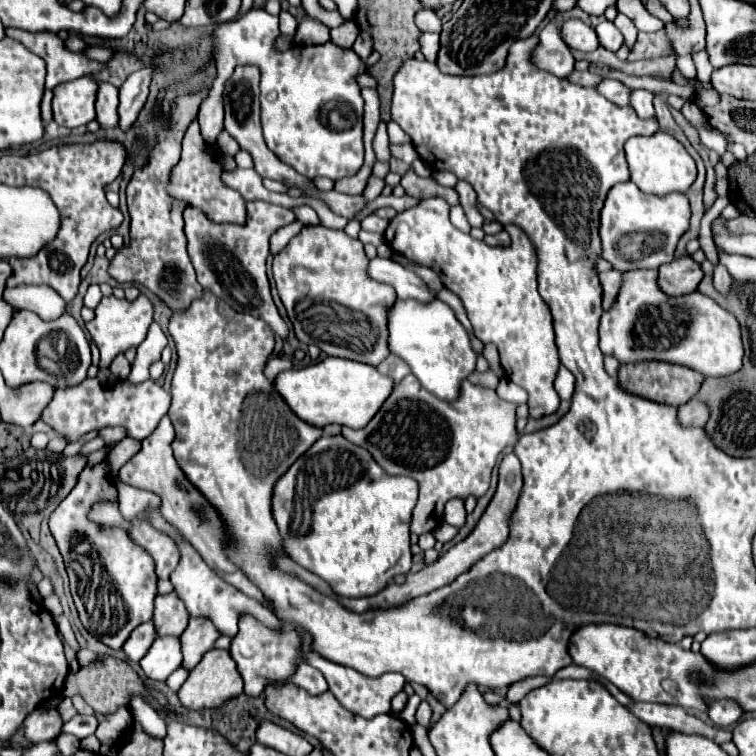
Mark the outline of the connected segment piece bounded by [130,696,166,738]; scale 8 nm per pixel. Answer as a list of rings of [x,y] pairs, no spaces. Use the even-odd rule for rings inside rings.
[[[134,696],[130,702],[132,708],[132,716],[134,720],[138,720],[142,724],[142,728],[154,736],[154,738],[164,738],[166,736],[166,722],[164,718],[140,696]]]

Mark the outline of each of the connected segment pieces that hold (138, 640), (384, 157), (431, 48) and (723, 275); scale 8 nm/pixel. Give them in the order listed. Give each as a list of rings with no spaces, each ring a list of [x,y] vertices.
[[[144,622],[142,626],[138,626],[138,630],[134,630],[134,634],[130,634],[130,638],[124,644],[124,652],[128,654],[130,660],[138,662],[142,660],[142,656],[146,656],[154,640],[156,640],[154,622]]]
[[[384,122],[378,126],[376,138],[374,138],[374,152],[376,152],[376,158],[378,158],[378,160],[382,160],[382,162],[388,162],[388,160],[390,160],[388,134],[386,134],[386,124],[384,124]]]
[[[420,32],[418,42],[420,42],[420,52],[426,56],[426,60],[436,62],[436,54],[438,54],[438,48],[440,48],[438,34],[432,34],[432,32]]]
[[[718,262],[718,264],[714,266],[714,286],[718,288],[718,292],[726,292],[726,294],[728,294],[730,282],[732,282],[732,278],[730,278],[726,266],[722,266],[722,264]]]

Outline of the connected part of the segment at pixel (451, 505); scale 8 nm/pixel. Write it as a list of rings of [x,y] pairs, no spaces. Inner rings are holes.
[[[450,500],[446,504],[446,510],[444,510],[444,520],[456,528],[464,526],[464,520],[466,520],[466,510],[464,510],[464,502],[462,500]]]

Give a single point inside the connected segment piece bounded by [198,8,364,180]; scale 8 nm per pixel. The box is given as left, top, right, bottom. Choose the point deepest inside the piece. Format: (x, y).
(311, 105)

